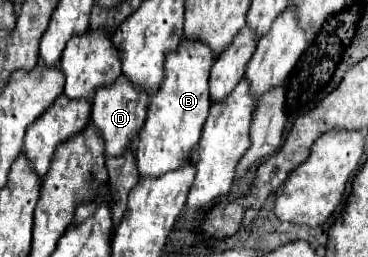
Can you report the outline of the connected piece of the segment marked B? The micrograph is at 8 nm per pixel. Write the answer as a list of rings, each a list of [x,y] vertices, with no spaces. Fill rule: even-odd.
[[[181,39],[179,47],[167,53],[163,63],[163,81],[151,97],[147,119],[139,131],[137,141],[137,167],[139,175],[159,177],[167,171],[179,169],[201,137],[203,123],[209,113],[209,69],[213,65],[213,51],[199,39]]]

